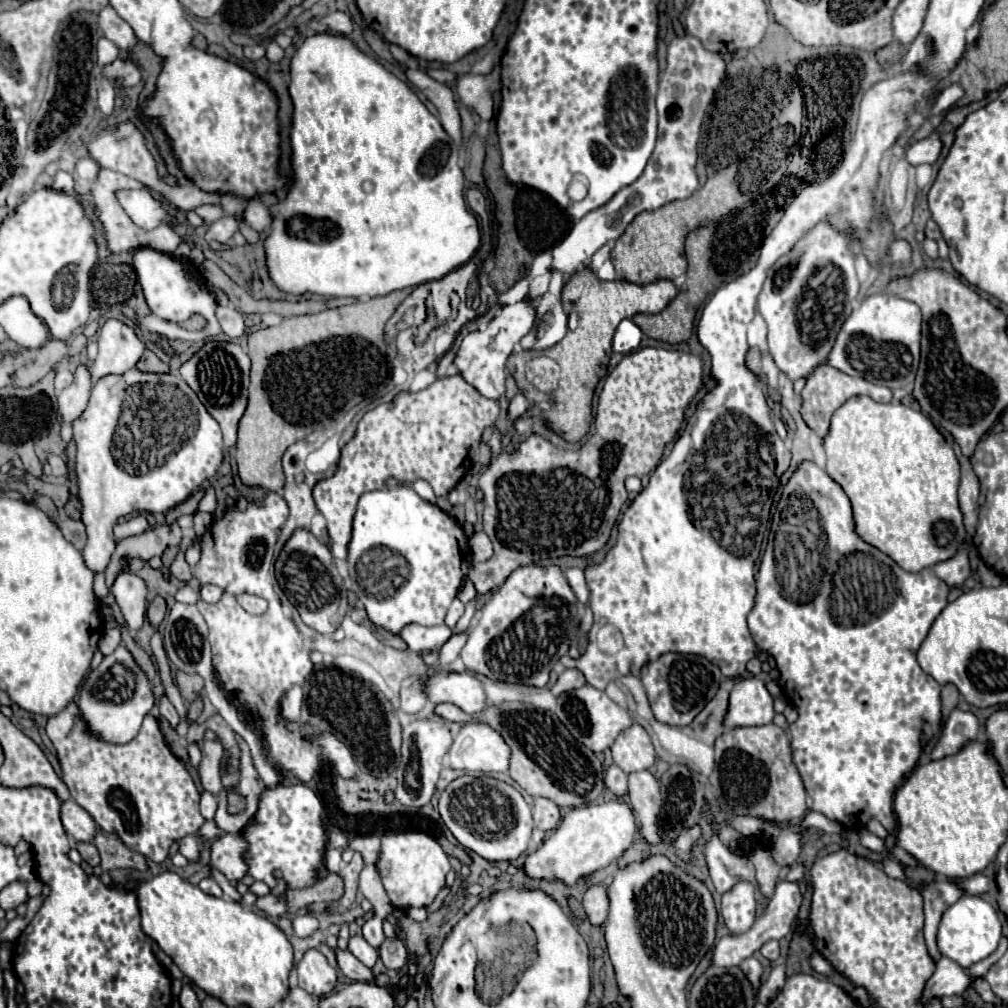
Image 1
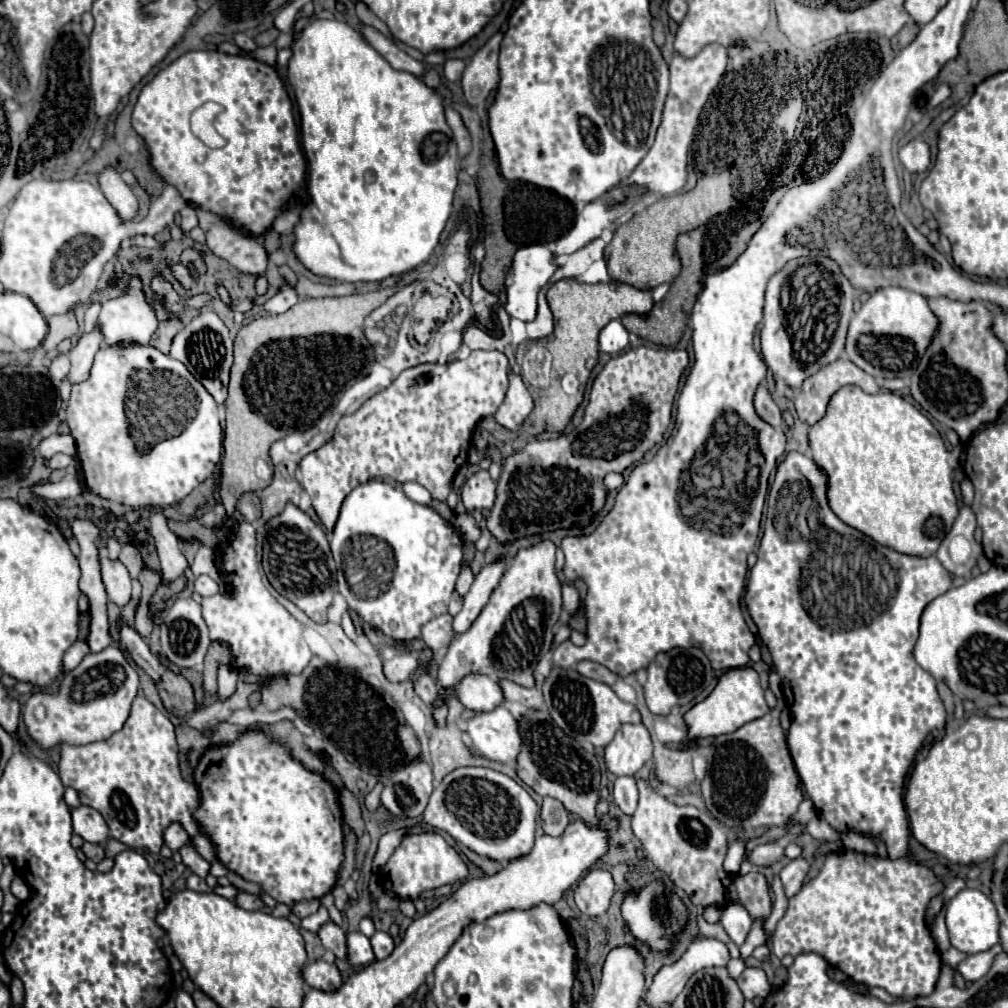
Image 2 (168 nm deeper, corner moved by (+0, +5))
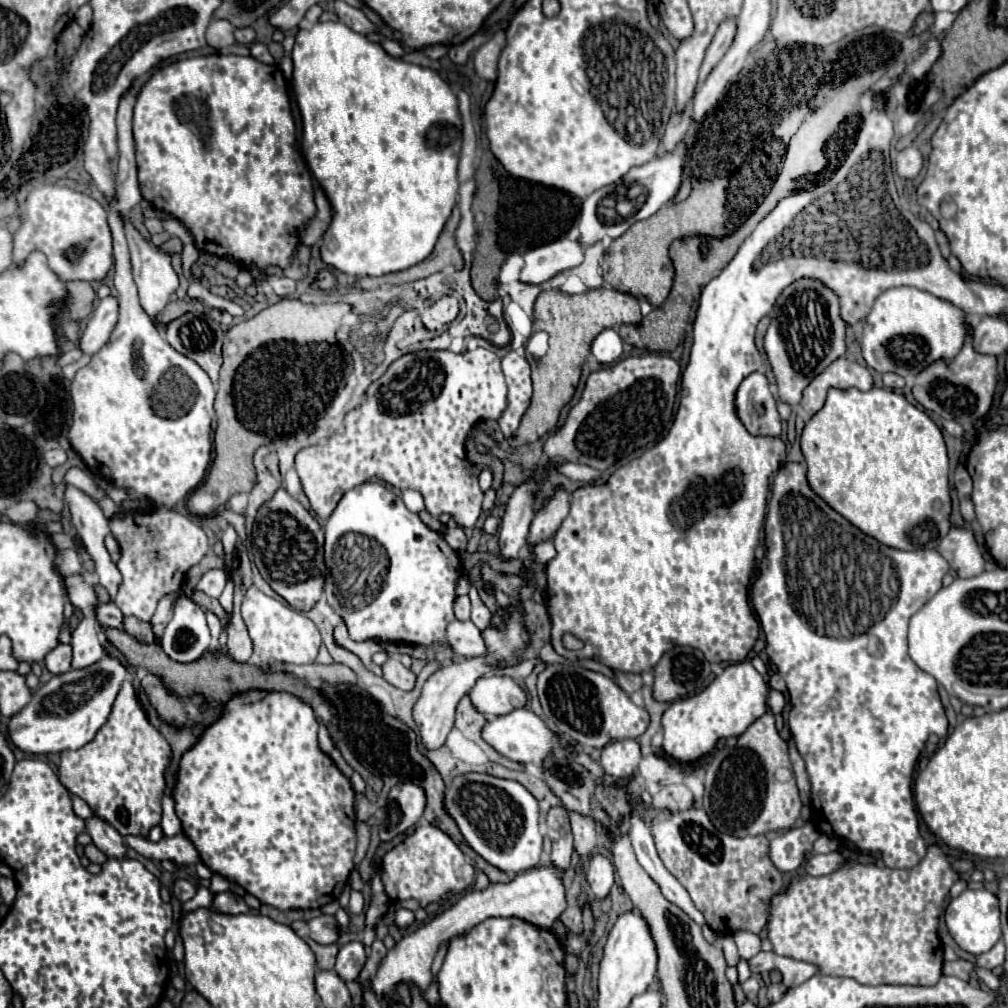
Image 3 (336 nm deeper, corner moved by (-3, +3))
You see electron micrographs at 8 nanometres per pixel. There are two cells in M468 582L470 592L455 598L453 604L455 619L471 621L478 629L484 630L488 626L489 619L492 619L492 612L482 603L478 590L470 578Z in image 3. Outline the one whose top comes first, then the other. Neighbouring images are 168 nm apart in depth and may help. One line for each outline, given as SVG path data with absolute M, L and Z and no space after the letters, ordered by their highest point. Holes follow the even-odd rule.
M468 578L468 582L470 583L470 592L468 592L467 596L470 597L471 601L471 622L478 629L484 630L488 626L489 619L492 619L492 612L482 603L478 590L476 590L477 588L472 584L473 582L470 578Z
M466 594L463 596L458 596L455 598L453 604L453 611L455 614L455 619L461 621L471 621L471 601L470 597Z

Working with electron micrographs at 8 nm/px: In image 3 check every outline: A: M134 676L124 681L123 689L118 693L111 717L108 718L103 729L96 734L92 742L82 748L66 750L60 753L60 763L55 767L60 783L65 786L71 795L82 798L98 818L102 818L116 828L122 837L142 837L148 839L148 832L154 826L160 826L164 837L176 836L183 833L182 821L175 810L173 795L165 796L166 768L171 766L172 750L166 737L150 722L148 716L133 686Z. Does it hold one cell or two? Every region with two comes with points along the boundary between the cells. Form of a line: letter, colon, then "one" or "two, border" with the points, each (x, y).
A: two, border (165, 796), (161, 802), (161, 820), (159, 825)

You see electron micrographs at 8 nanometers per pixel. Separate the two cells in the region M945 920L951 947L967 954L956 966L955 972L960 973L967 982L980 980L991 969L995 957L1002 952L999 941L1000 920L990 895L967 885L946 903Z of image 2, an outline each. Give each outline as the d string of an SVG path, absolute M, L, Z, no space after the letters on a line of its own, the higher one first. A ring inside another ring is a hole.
M967 885L953 899L946 903L946 927L951 947L954 946L964 954L978 954L989 951L999 941L1000 920L990 895Z
M998 943L995 944L993 948L990 948L989 951L967 955L967 957L956 966L955 972L960 973L967 982L980 980L980 978L989 972L995 957L997 957L1000 952L1002 952L1002 946Z

